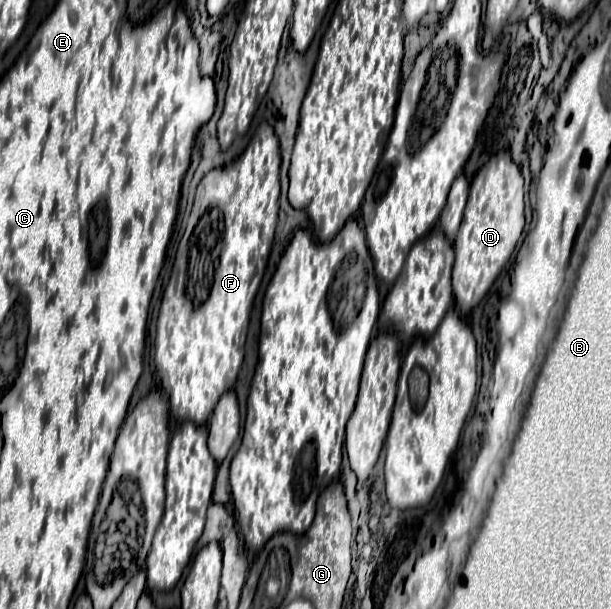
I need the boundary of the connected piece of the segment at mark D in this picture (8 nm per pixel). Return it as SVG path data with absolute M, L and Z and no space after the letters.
M504 150L484 164L472 180L468 204L464 210L460 232L454 240L456 262L452 270L454 300L460 314L468 314L486 296L500 270L508 262L514 246L524 230L524 178L520 168Z

